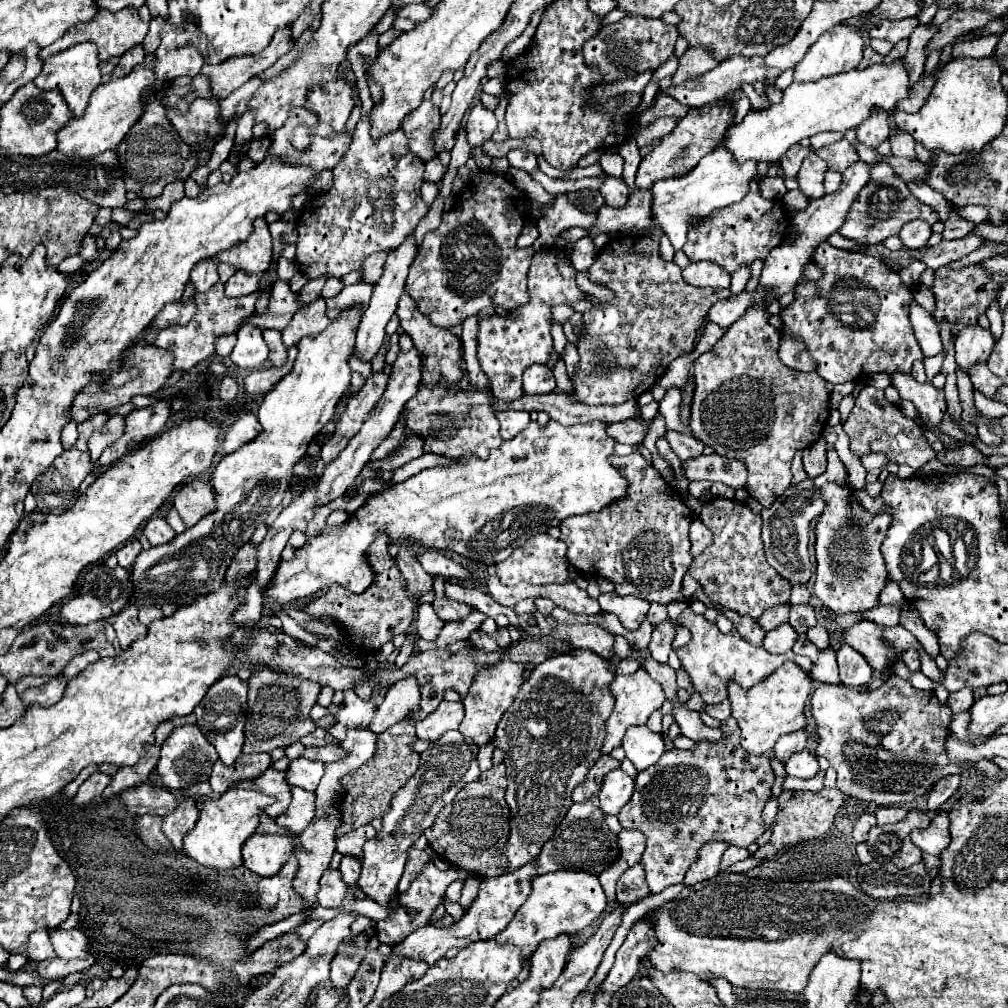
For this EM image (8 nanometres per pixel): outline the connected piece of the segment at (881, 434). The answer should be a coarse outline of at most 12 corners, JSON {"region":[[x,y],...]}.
{"region":[[866,385],[844,423],[850,451],[924,467],[936,457],[918,423]]}

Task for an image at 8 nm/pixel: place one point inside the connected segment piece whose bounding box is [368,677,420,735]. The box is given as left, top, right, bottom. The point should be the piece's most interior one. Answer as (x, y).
(404, 695)

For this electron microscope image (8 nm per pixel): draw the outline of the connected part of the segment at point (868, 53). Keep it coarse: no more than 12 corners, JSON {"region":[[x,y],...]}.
{"region":[[872,47],[864,49],[864,57],[858,67],[876,65],[884,61],[884,55],[872,51]]}

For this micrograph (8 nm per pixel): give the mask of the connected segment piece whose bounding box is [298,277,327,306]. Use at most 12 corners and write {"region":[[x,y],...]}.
{"region":[[322,277],[309,280],[298,292],[306,306],[321,297],[326,282]]}

